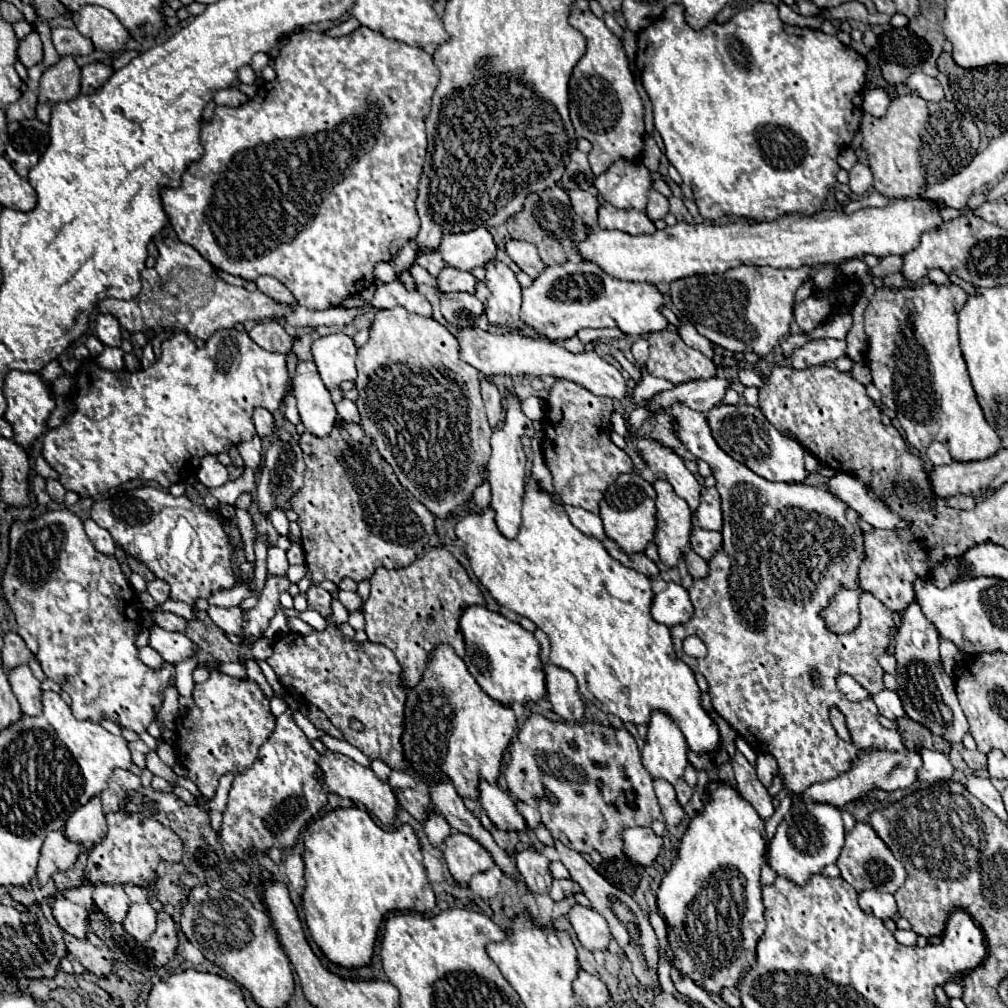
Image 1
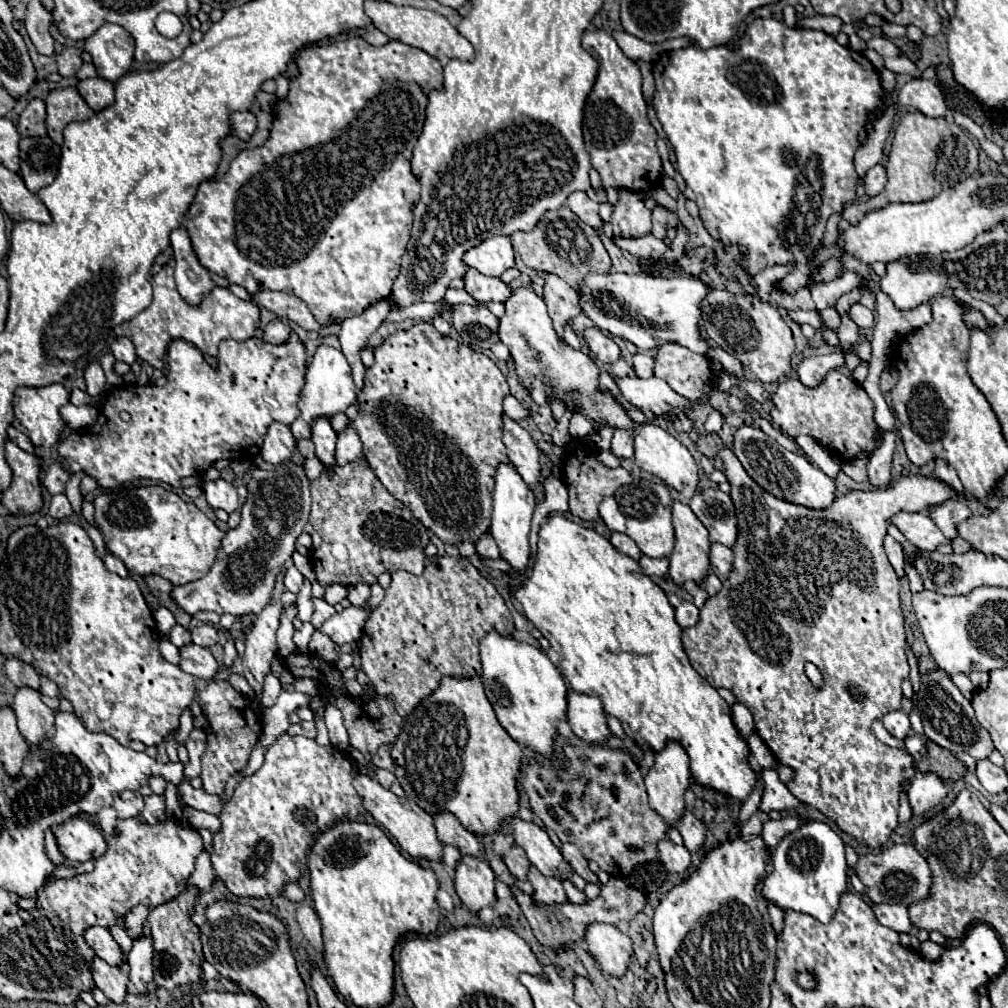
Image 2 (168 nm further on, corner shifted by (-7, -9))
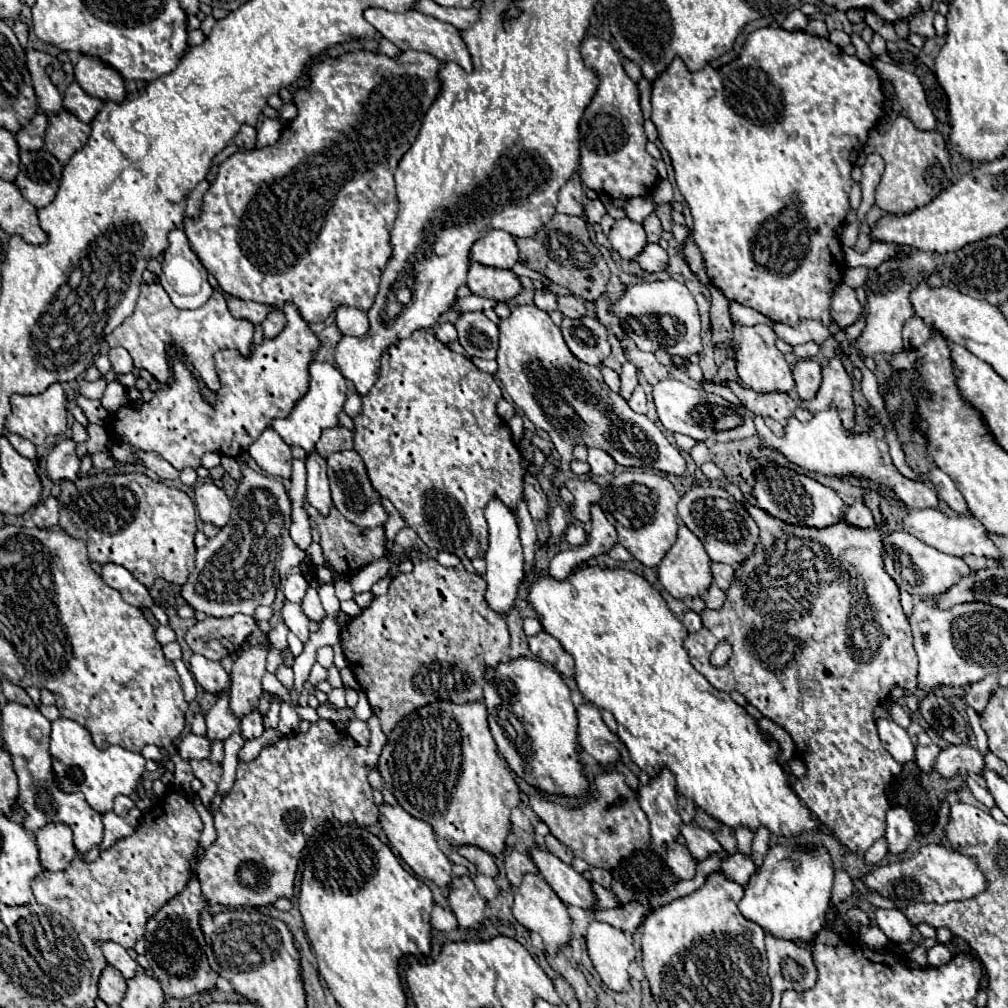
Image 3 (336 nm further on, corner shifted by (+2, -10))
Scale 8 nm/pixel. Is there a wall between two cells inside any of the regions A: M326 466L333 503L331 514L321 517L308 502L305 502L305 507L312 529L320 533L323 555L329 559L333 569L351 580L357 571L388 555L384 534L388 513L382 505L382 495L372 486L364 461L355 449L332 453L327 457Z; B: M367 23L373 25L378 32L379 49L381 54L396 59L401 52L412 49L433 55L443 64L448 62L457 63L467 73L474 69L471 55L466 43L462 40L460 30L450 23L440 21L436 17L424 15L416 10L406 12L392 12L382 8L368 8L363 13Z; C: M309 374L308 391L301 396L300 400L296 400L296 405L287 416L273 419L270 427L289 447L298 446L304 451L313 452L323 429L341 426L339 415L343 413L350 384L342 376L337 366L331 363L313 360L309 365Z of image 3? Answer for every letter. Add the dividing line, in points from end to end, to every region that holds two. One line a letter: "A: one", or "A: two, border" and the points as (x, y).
A: two, border (333, 505), (354, 525), (366, 526), (368, 528), (381, 526), (383, 528)
B: two, border (378, 37), (387, 38), (401, 51)
C: one

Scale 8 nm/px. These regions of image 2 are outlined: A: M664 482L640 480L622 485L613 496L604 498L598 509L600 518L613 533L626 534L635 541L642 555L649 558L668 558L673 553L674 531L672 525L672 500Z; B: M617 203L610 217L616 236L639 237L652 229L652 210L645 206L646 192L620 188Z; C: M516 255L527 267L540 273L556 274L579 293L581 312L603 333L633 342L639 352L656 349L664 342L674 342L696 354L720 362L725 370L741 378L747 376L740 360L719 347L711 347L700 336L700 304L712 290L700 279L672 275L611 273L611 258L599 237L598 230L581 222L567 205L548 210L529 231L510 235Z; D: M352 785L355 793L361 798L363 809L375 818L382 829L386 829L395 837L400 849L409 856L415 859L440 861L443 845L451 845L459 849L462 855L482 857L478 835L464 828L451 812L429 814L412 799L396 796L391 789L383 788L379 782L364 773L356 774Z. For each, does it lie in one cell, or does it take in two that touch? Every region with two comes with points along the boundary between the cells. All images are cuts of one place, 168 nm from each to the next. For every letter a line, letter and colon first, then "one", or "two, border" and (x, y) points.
A: one
B: one
C: two, border (608, 272), (588, 273), (581, 280), (579, 290)
D: two, border (432, 815), (436, 837), (443, 844)

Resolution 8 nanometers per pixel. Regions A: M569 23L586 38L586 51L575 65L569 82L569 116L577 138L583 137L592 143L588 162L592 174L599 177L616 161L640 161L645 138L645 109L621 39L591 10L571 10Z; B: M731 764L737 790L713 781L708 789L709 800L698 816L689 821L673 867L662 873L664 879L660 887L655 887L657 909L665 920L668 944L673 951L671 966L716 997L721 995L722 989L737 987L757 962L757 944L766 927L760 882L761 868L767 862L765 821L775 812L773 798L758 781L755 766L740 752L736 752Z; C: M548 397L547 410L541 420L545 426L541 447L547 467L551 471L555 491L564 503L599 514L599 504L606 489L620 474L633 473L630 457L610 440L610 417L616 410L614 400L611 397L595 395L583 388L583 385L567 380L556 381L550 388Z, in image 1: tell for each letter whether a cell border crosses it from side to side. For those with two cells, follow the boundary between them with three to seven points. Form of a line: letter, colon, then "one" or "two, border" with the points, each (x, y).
A: one
B: two, border (737, 790), (751, 806), (764, 821)
C: one

